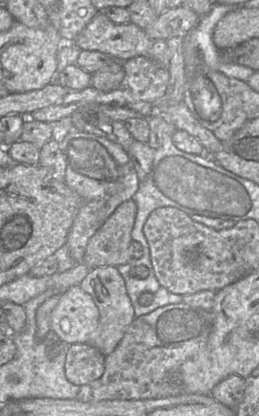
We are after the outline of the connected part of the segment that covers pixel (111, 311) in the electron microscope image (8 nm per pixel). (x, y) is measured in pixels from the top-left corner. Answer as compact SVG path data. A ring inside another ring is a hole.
M115 266L90 269L79 286L88 293L99 310L99 324L87 344L96 347L104 356L112 353L135 319L134 308L127 294L125 281Z

